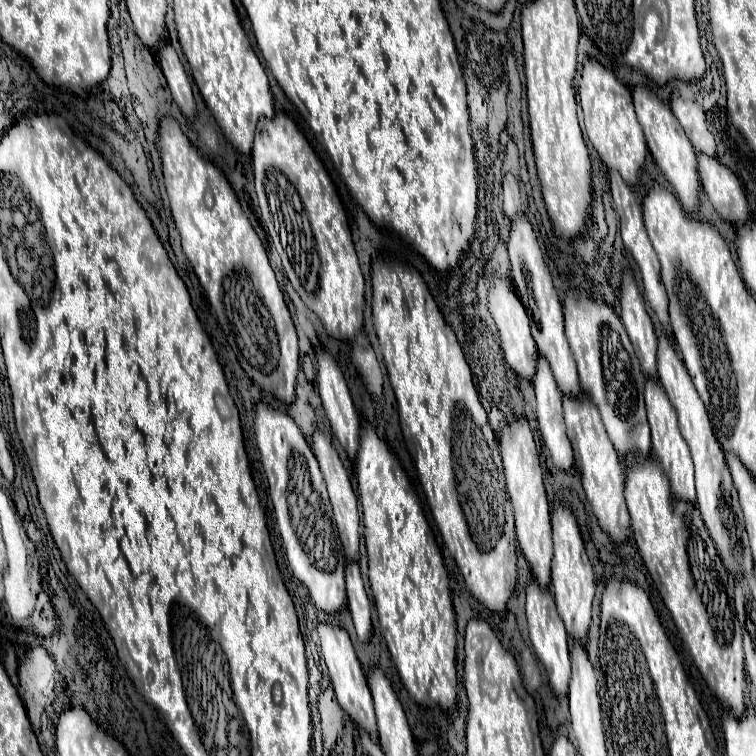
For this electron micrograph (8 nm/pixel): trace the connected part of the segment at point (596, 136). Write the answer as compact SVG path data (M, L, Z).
M586 59L582 79L578 85L580 107L584 113L584 127L592 147L598 151L602 163L608 169L616 169L622 179L632 187L640 181L640 171L648 155L648 147L632 109L630 91L616 79L616 75L604 69L596 59Z

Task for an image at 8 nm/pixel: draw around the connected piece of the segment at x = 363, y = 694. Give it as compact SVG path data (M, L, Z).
M320 623L318 625L318 635L320 635L322 657L324 657L324 663L328 667L330 681L332 681L332 687L334 687L334 693L336 693L336 699L338 699L340 707L350 715L350 719L360 729L364 729L370 735L372 741L376 741L378 731L376 731L376 717L374 717L372 695L370 695L366 677L362 673L360 661L358 661L358 657L354 653L354 647L352 647L352 641L350 641L348 633L342 627L338 627L338 625L324 625L324 623Z

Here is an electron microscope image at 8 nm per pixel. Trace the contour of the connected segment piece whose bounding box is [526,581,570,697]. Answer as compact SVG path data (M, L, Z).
M532 581L526 587L526 617L528 617L528 629L530 629L530 641L534 645L534 651L538 659L542 661L552 691L560 697L568 693L568 681L570 681L570 657L568 657L568 635L564 629L564 623L560 621L560 615L556 613L556 605L552 605L552 595L538 587L536 581Z

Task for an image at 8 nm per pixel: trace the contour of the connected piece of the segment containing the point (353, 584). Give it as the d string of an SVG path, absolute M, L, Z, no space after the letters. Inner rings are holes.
M354 561L346 563L346 587L348 587L348 609L356 627L356 635L362 643L370 639L372 625L370 625L370 599L366 595L360 567Z

